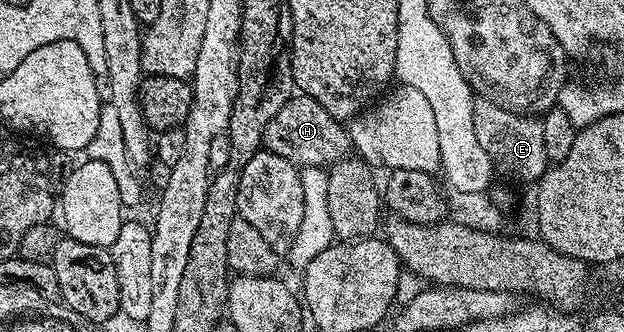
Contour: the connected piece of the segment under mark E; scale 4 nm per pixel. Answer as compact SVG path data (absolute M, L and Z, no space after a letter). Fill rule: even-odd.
M482 98L476 99L473 106L473 130L477 133L477 143L485 154L489 154L492 169L511 180L538 182L547 171L549 161L545 154L545 138L541 134L542 125L542 119L534 115L510 112Z

